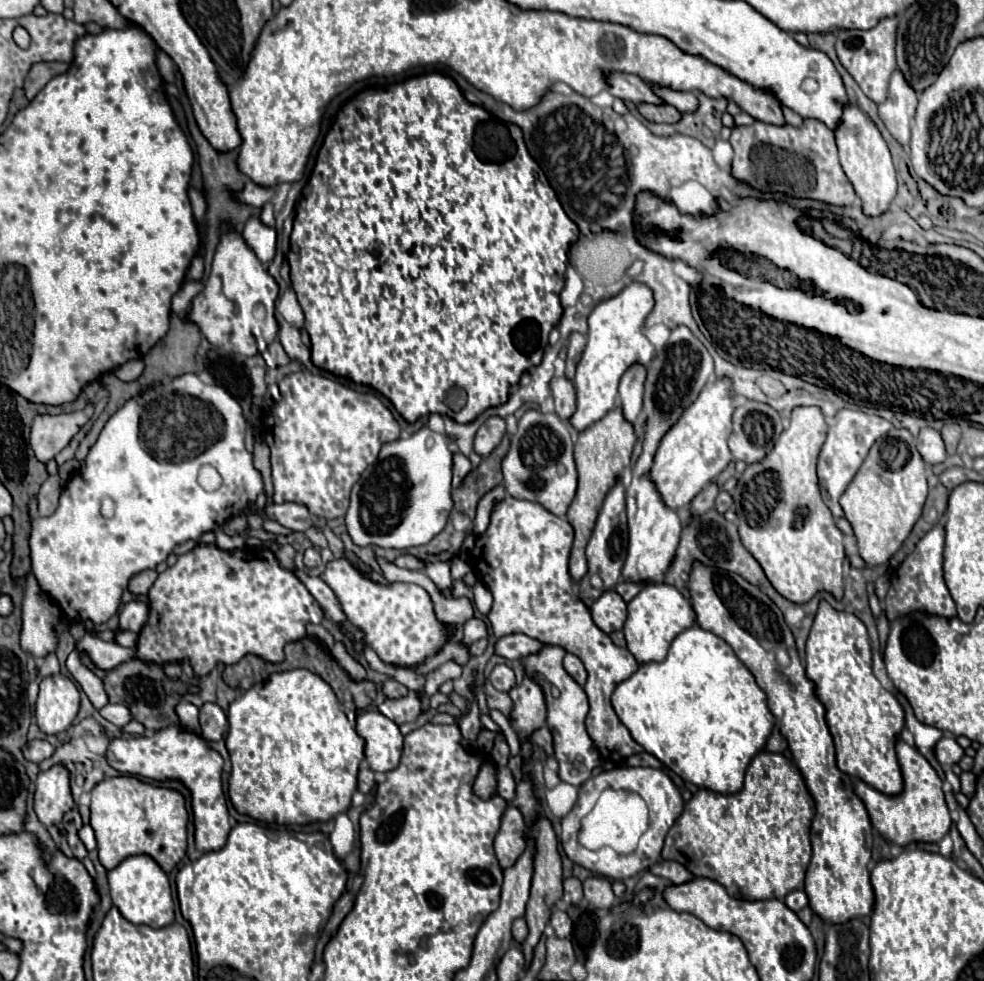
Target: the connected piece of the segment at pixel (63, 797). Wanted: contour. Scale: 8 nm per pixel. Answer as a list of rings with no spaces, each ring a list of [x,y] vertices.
[[[53,765],[47,771],[41,771],[35,781],[33,809],[39,821],[47,827],[61,825],[61,819],[67,811],[75,809],[71,787],[69,787],[69,771],[63,765]]]

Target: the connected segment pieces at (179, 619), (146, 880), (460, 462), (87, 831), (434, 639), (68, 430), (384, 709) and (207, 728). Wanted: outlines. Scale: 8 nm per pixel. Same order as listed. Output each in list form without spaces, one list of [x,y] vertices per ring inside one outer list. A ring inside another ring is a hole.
[[[195,545],[189,553],[179,555],[173,567],[159,573],[147,599],[149,617],[139,631],[137,659],[157,665],[187,661],[199,677],[207,675],[219,661],[233,665],[247,653],[279,663],[283,661],[283,645],[303,639],[307,636],[307,625],[321,623],[325,617],[321,605],[307,593],[293,571],[281,567],[271,549],[249,545],[233,551],[223,551],[217,545]]]
[[[133,855],[127,857],[119,867],[109,871],[109,889],[113,905],[119,909],[119,913],[135,923],[135,925],[149,925],[153,929],[161,929],[173,923],[173,895],[171,885],[163,869],[147,855]]]
[[[455,453],[453,457],[453,487],[459,487],[463,483],[463,479],[467,477],[467,473],[471,473],[473,467],[469,463],[467,457],[463,457],[461,453]]]
[[[89,824],[82,826],[82,828],[78,832],[78,836],[89,852],[96,849],[97,842],[95,839],[95,834]]]
[[[345,557],[329,561],[323,577],[333,589],[347,621],[363,631],[365,645],[369,645],[385,663],[401,667],[423,663],[427,657],[441,651],[453,635],[451,627],[437,619],[429,593],[419,585],[391,583],[387,587],[375,583],[355,569]]]
[[[93,405],[63,415],[37,415],[31,429],[31,447],[41,463],[51,461],[59,451],[67,447],[71,437],[91,419]]]
[[[409,691],[407,697],[401,699],[385,699],[379,707],[377,707],[383,715],[387,715],[393,721],[399,723],[407,723],[407,721],[415,721],[421,713],[421,697],[417,691]]]
[[[203,703],[199,707],[199,725],[201,725],[201,735],[207,741],[221,741],[229,723],[225,711],[217,703]]]

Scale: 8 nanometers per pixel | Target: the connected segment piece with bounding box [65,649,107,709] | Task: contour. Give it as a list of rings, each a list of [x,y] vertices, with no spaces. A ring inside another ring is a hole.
[[[73,649],[69,653],[69,657],[65,661],[65,667],[75,677],[75,681],[81,685],[81,689],[87,693],[87,697],[93,703],[95,709],[101,709],[101,707],[107,705],[107,695],[105,695],[105,689],[103,689],[103,681],[81,663],[77,649]]]

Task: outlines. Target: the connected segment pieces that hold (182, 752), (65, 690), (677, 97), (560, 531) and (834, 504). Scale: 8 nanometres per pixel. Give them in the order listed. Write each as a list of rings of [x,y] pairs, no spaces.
[[[171,725],[159,729],[151,735],[131,737],[131,739],[113,739],[105,753],[109,765],[125,775],[133,775],[139,779],[153,781],[183,781],[183,785],[191,791],[191,809],[193,809],[193,825],[195,825],[195,845],[201,853],[209,849],[221,849],[225,845],[225,837],[229,835],[229,811],[221,785],[223,757],[207,745],[207,741],[193,731],[187,731],[181,725]]]
[[[63,675],[45,677],[39,685],[39,729],[47,735],[63,733],[79,711],[79,691]]]
[[[651,85],[651,87],[661,99],[665,99],[669,105],[677,107],[681,113],[695,113],[697,111],[699,99],[697,99],[695,93],[681,93],[681,91],[671,91],[671,89],[665,89],[665,87],[659,89],[659,85]]]
[[[509,495],[493,509],[489,529],[477,537],[471,565],[477,567],[481,581],[493,593],[489,621],[495,637],[525,633],[543,643],[565,647],[583,661],[589,673],[585,693],[591,705],[587,731],[605,761],[623,763],[631,755],[643,751],[643,747],[619,721],[611,705],[611,693],[621,681],[637,671],[639,663],[635,663],[629,649],[617,647],[611,637],[593,623],[589,609],[575,595],[567,567],[571,543],[573,527],[565,519],[559,521],[559,517],[549,515],[539,503],[521,501]]]
[[[841,409],[835,415],[835,423],[829,427],[827,433],[827,441],[821,449],[819,455],[819,465],[817,465],[817,473],[819,473],[819,487],[821,487],[821,495],[825,505],[831,509],[831,513],[835,517],[843,517],[843,509],[839,505],[839,497],[843,495],[843,491],[847,489],[847,485],[851,483],[851,479],[855,477],[855,473],[859,471],[861,463],[865,461],[871,445],[885,435],[893,425],[877,415],[867,415],[863,411],[851,411],[851,409]]]

